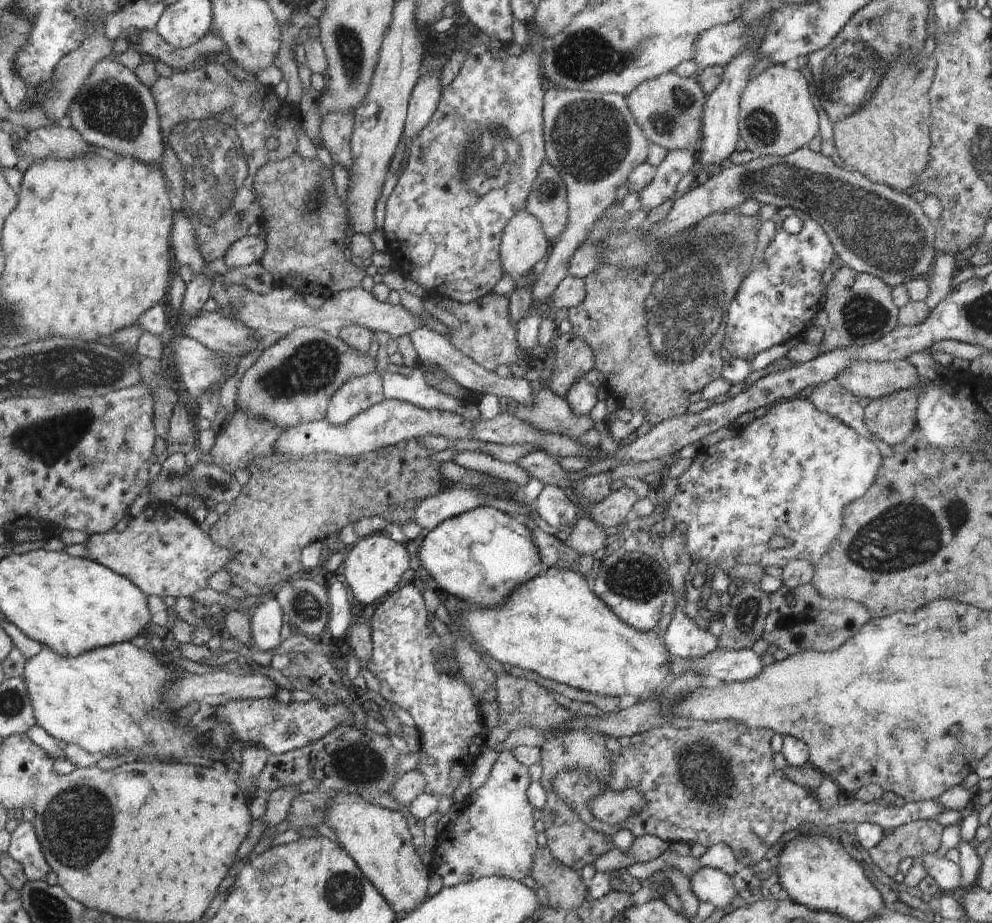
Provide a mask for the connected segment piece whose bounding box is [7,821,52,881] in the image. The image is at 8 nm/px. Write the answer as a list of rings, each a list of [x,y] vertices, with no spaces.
[[[24,822],[11,833],[7,853],[22,865],[28,881],[44,881],[51,870],[44,858],[32,822]]]

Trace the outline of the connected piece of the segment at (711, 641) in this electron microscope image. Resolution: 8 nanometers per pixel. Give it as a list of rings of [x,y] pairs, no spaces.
[[[676,610],[664,635],[670,655],[699,659],[718,649],[718,637],[704,631],[683,610]]]

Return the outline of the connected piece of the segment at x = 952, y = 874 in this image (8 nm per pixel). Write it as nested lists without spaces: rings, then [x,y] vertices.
[[[936,853],[920,857],[929,875],[937,882],[940,892],[959,894],[961,890],[961,866],[949,859],[940,858]]]

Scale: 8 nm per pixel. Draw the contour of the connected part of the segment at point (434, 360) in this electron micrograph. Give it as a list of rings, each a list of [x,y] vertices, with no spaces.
[[[418,327],[409,335],[412,344],[419,356],[420,363],[429,363],[439,367],[445,373],[448,373],[461,387],[480,396],[494,394],[502,398],[511,399],[513,403],[529,405],[533,393],[530,382],[527,379],[510,377],[508,379],[499,377],[494,371],[487,371],[483,366],[476,364],[468,355],[462,354],[446,336],[442,336],[429,327]]]

